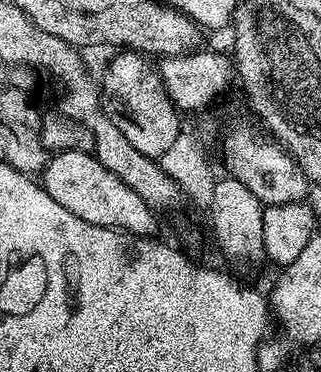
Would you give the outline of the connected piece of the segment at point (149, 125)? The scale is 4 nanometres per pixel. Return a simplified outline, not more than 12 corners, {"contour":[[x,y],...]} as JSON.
{"contour":[[118,51],[102,109],[140,155],[176,143],[180,111],[143,54]]}

